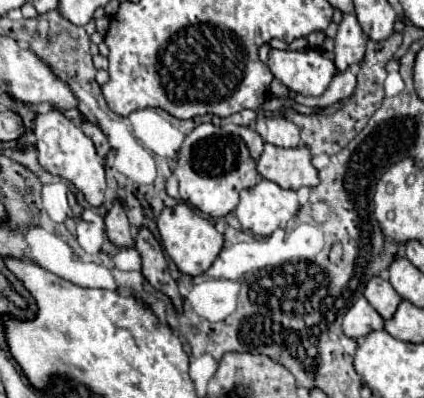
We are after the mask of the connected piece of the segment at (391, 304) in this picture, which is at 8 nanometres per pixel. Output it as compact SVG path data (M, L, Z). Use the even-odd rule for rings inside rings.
M373 277L371 281L367 281L363 295L383 319L389 319L397 311L397 305L401 303L399 293L395 293L391 283L383 277Z

